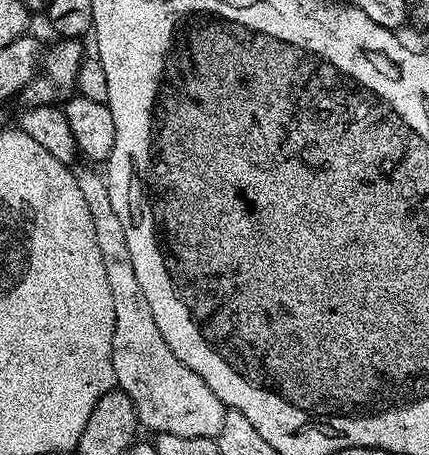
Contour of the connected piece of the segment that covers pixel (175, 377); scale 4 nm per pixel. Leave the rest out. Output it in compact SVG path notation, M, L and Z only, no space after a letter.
M89 165L76 168L79 193L83 193L83 201L87 201L87 209L95 221L95 242L99 245L99 257L103 257L103 269L107 272L107 285L111 285L111 302L115 304L115 333L113 334L113 364L117 387L131 397L135 405L138 424L157 435L175 433L175 437L203 437L216 439L219 429L223 429L223 417L226 406L211 393L207 381L195 373L195 369L187 369L175 353L171 353L171 345L163 341L163 333L159 333L159 325L155 325L155 317L151 314L151 305L147 305L147 296L139 289L139 280L135 274L135 265L131 265L131 253L127 250L127 236L123 229L123 221L119 221L119 213L111 206L111 193L104 174L96 175Z

